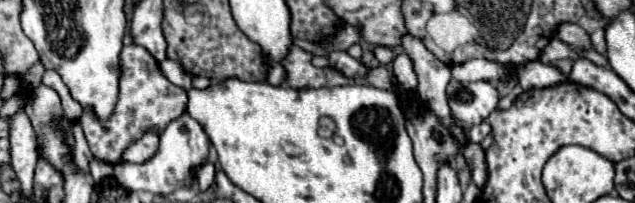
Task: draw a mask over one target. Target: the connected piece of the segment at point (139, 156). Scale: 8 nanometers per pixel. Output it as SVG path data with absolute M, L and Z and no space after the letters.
M146 133L142 139L138 139L134 145L130 145L124 151L124 157L128 163L142 163L148 161L150 157L154 157L154 153L158 151L158 135L156 133Z

